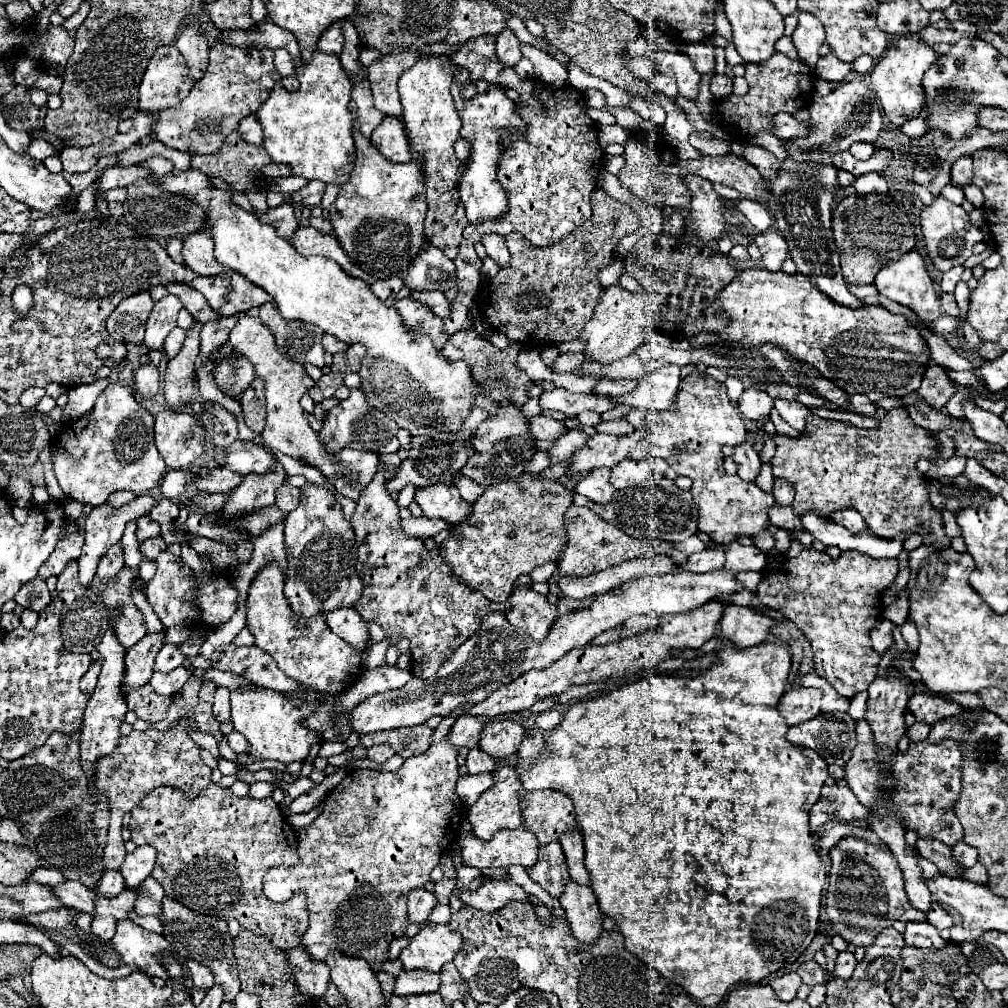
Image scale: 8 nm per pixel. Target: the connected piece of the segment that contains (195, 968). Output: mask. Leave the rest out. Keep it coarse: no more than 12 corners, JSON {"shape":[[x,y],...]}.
{"shape":[[187,959],[196,989],[210,989],[214,985],[208,967]]}

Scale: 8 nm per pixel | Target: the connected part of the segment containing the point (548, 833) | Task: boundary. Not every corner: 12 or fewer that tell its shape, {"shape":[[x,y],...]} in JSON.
{"shape":[[558,791],[520,793],[524,827],[540,845],[578,827],[574,803]]}

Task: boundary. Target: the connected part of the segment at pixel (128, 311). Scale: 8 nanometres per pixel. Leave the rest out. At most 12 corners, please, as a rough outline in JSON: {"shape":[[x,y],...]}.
{"shape":[[150,293],[120,301],[106,321],[118,343],[142,343]]}

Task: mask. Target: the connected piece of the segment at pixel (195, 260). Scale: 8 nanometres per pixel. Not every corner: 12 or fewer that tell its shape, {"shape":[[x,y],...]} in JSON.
{"shape":[[204,231],[182,247],[184,265],[198,275],[218,275],[214,243]]}

